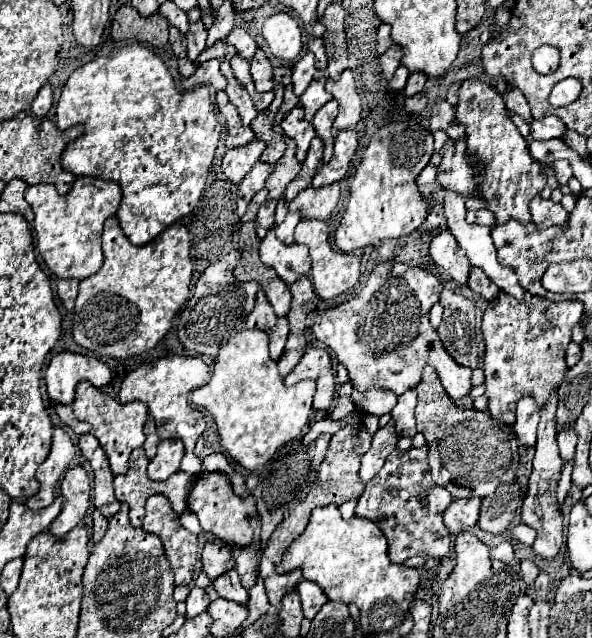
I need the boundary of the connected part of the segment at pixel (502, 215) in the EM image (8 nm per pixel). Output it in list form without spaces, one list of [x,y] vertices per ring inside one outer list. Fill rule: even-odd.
[[[480,79],[464,81],[458,95],[456,119],[466,127],[466,155],[470,155],[482,171],[470,185],[476,199],[486,201],[486,209],[494,213],[496,223],[516,219],[522,225],[528,225],[532,221],[528,203],[544,189],[546,179],[540,175],[540,165],[532,159],[526,139],[508,117],[502,95]]]

